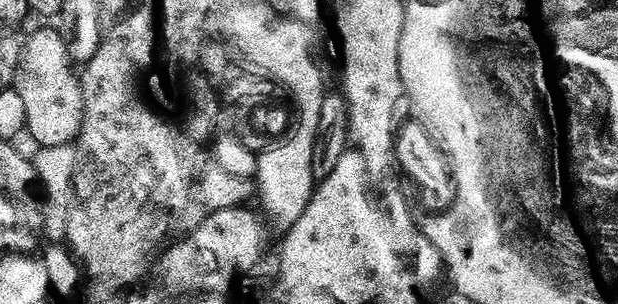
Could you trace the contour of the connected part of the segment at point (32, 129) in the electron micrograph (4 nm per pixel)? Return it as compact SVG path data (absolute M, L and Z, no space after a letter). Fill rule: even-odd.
M48 33L32 49L32 59L27 60L23 74L22 92L26 103L26 133L36 140L37 146L75 142L82 123L82 77L72 66L74 53L56 33Z

